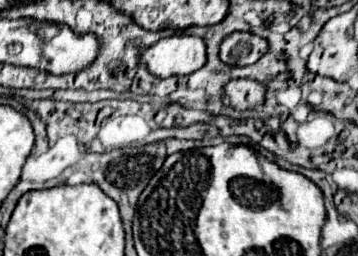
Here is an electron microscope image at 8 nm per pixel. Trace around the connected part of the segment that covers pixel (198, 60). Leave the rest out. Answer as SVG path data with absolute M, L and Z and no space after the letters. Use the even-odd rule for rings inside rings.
M172 35L160 39L142 53L142 63L156 77L190 75L206 65L206 43L202 37Z

